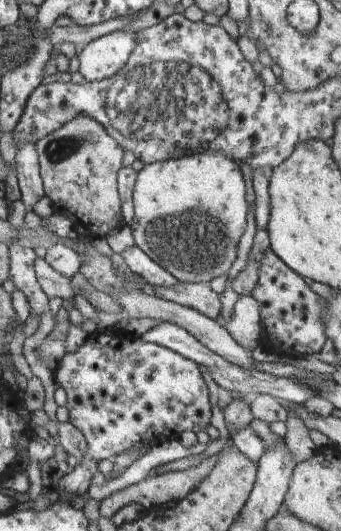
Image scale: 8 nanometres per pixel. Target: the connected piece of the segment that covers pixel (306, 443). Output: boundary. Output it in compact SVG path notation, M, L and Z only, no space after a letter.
M289 412L286 426L288 431L284 440L286 444L288 444L294 460L296 460L297 463L310 460L310 458L318 452L318 447L308 435L310 428L308 428L306 420L302 420L302 418L298 416L298 412Z

